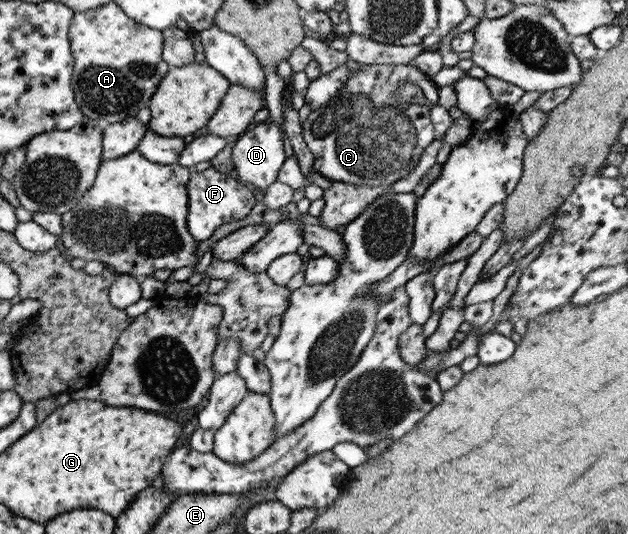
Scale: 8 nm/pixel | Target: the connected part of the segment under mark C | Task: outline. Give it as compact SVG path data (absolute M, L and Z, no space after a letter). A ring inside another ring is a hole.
M372 65L364 66L356 72L349 72L348 81L331 99L320 113L320 119L310 117L310 133L304 121L302 136L308 143L308 149L314 156L313 168L320 175L329 178L332 182L344 181L356 185L391 185L399 179L408 177L424 153L424 149L436 139L434 125L430 120L430 108L438 105L439 86L430 76L422 73L416 66L411 65ZM411 81L419 85L427 96L427 103L422 107L410 105L399 100L395 93L401 83Z

